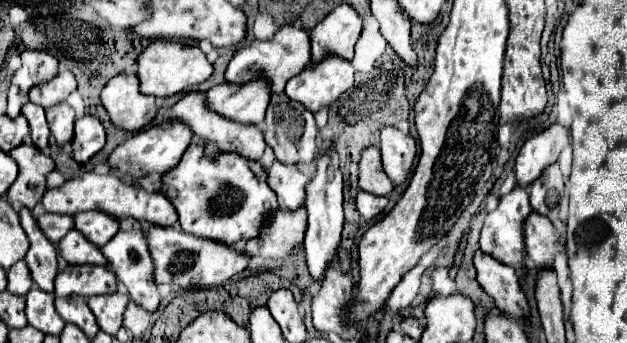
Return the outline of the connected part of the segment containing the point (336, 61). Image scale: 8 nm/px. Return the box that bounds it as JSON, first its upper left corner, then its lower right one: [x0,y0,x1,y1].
[284,54,354,112]

